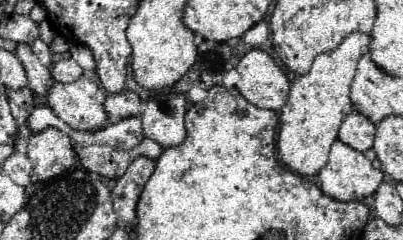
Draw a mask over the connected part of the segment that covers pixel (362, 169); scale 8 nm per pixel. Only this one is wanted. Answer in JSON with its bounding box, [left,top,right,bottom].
[318,140,384,202]

